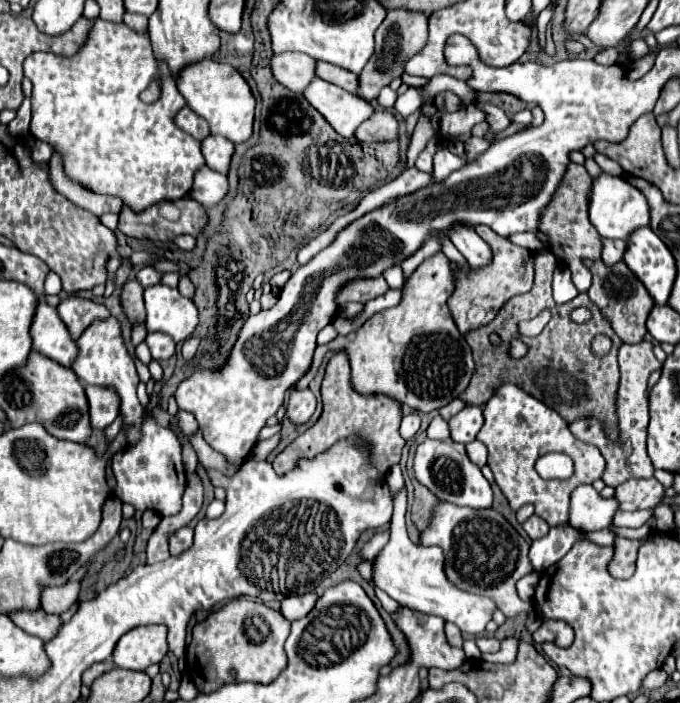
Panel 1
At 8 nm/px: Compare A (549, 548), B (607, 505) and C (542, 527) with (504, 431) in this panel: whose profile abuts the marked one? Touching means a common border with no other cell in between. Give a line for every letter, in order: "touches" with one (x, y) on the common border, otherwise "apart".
A: touches (559, 525)
B: touches (569, 497)
C: touches (543, 519)

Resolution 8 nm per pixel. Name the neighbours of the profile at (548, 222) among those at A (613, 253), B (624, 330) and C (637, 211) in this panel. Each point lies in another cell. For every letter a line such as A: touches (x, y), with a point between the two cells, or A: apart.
A: touches (600, 248)
B: touches (589, 269)
C: touches (587, 211)

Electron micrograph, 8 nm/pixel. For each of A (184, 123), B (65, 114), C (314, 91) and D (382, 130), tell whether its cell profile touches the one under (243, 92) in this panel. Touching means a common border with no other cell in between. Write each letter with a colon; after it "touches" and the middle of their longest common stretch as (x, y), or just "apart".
A: touches (200, 116)
B: touches (179, 91)
C: apart
D: apart

